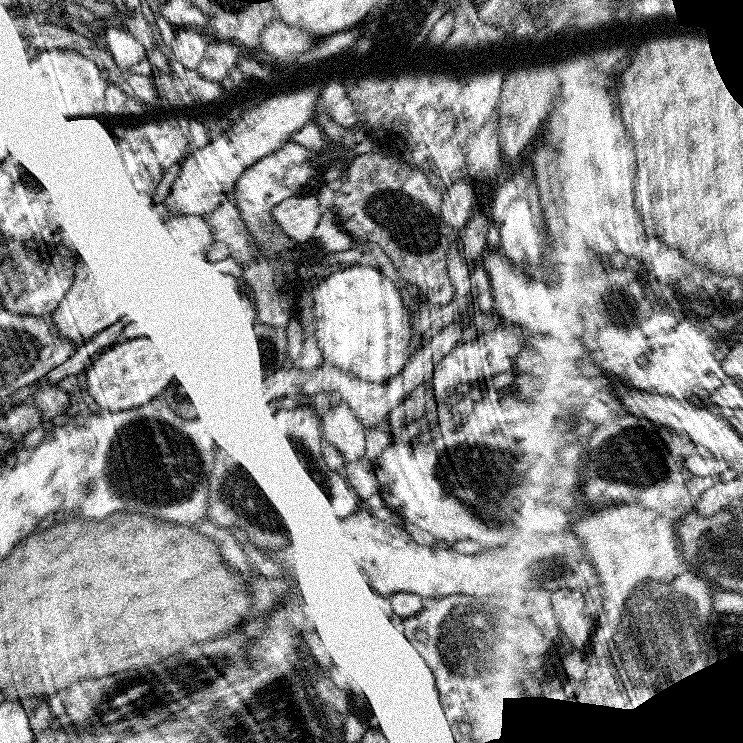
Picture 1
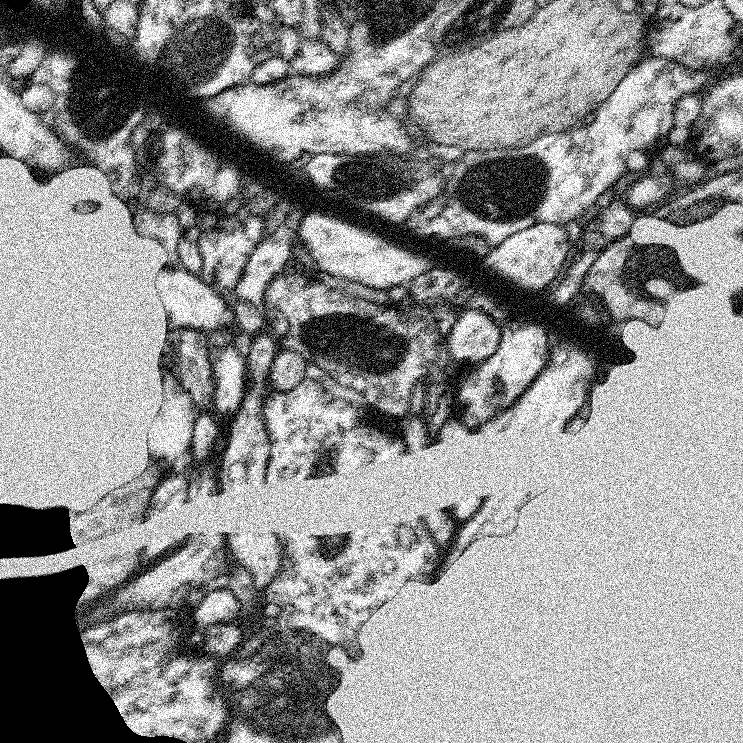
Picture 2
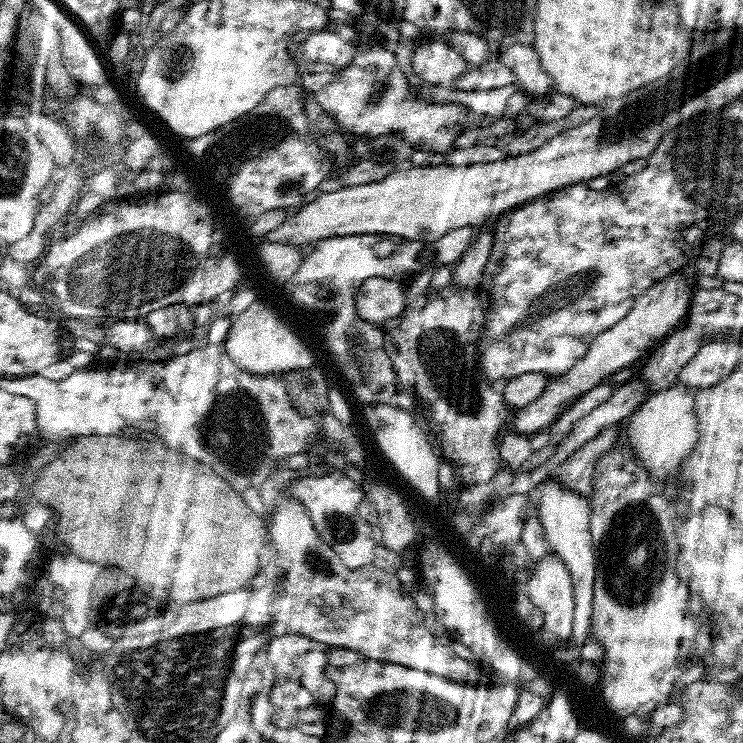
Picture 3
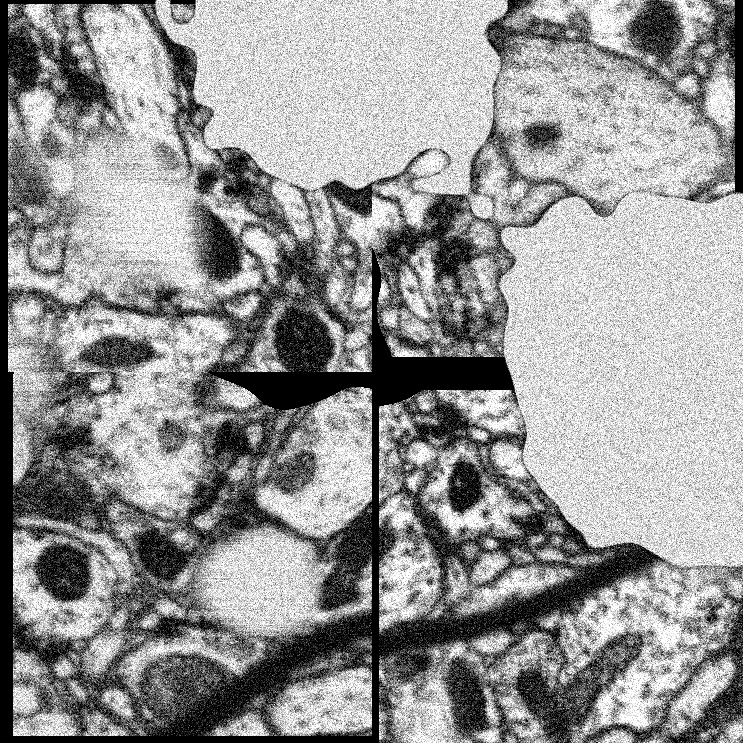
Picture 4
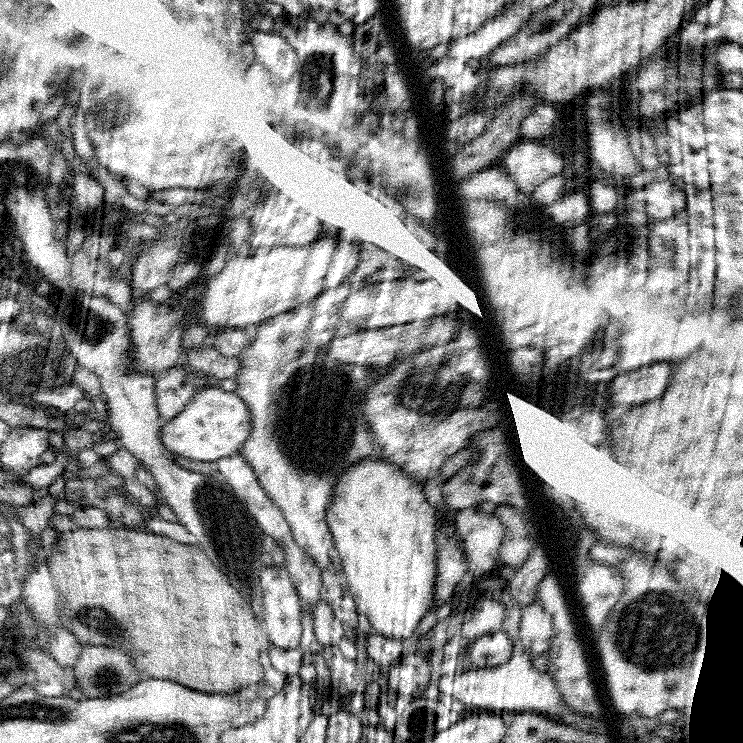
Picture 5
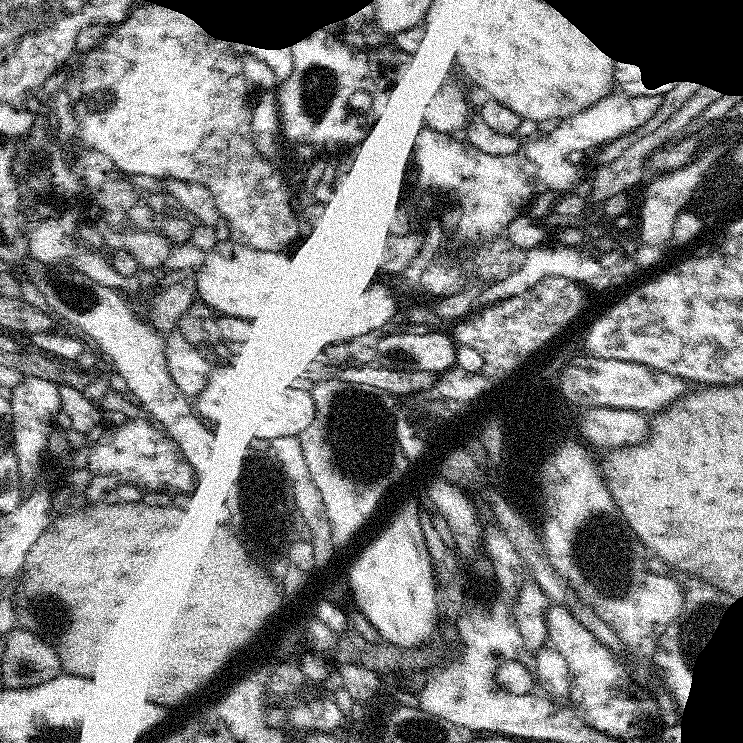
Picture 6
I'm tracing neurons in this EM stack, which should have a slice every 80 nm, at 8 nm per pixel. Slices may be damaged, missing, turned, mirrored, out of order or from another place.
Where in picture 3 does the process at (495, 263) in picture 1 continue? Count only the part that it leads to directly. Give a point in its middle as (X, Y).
(568, 520)

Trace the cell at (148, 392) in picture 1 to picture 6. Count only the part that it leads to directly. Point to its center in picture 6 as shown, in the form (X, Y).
(276, 411)

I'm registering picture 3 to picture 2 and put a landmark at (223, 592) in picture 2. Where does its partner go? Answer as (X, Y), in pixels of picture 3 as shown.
(722, 278)

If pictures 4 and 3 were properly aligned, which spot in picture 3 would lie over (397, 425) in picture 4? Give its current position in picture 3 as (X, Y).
(302, 11)

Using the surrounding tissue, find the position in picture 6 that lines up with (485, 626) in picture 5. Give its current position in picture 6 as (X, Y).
(494, 653)

